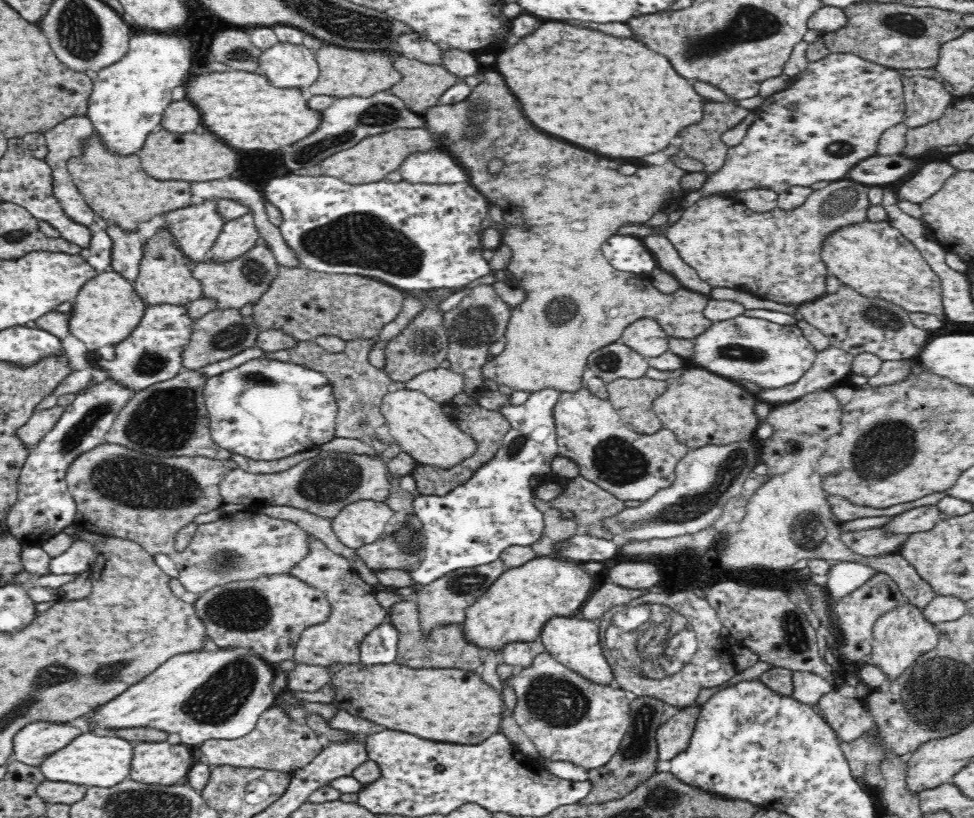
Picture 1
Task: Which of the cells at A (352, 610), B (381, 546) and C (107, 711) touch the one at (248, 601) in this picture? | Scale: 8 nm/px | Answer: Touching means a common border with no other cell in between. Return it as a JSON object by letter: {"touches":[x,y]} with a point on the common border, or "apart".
{"A":{"touches":[320,622]},"B":"apart","C":{"touches":[252,652]}}

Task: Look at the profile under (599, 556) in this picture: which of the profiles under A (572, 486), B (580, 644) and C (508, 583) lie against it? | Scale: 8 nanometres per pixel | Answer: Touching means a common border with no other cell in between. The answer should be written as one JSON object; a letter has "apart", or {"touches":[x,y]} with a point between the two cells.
{"A":{"touches":[595,536]},"B":"apart","C":{"touches":[573,561]}}

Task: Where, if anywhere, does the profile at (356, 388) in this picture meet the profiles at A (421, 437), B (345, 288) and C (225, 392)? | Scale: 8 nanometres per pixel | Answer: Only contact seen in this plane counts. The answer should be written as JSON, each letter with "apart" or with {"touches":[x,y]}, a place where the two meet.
{"A":{"touches":[380,408]},"B":{"touches":[361,337]},"C":{"touches":[319,372]}}

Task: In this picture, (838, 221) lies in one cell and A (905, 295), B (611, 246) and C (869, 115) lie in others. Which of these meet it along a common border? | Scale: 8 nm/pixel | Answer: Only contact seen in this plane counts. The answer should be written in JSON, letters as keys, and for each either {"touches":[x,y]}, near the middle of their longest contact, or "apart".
{"A":{"touches":[828,236]},"B":{"touches":[628,234]},"C":{"touches":[700,198]}}

